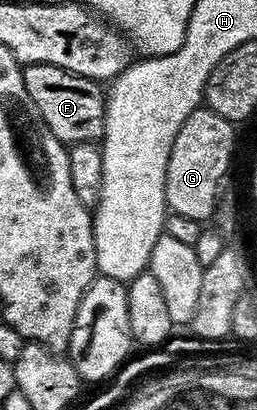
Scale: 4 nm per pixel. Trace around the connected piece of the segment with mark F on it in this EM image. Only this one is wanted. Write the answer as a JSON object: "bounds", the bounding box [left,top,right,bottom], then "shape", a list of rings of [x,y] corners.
{"bounds":[22,64,107,143],"shape":[[[53,64],[24,65],[22,71],[29,100],[33,100],[41,120],[45,120],[49,132],[53,132],[59,142],[98,143],[102,139],[107,100],[104,87],[100,83],[85,76],[77,76],[65,68],[57,68]]]}

